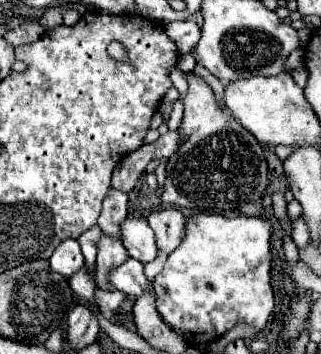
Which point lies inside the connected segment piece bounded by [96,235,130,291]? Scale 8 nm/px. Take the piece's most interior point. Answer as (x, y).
(111, 254)

